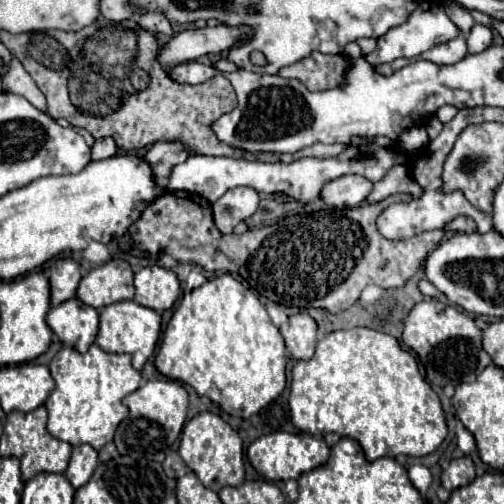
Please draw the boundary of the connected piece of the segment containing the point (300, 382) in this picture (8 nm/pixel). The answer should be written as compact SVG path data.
M370 328L332 332L316 344L316 354L312 356L312 360L296 362L296 366L292 368L288 404L292 424L298 430L312 436L322 436L328 432L348 436L362 446L368 462L382 456L394 458L398 454L426 456L434 452L448 434L440 400L420 376L416 360L400 348L396 338Z

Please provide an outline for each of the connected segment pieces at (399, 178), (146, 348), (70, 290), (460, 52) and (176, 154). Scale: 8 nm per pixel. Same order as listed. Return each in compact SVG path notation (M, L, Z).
M394 164L386 172L386 176L380 182L376 182L376 186L374 186L368 202L380 202L380 200L384 200L384 198L388 198L392 194L400 194L400 192L410 194L414 200L422 196L422 188L412 178L410 170L404 164Z
M134 300L114 302L110 306L104 306L100 310L100 330L96 336L96 344L104 352L116 352L116 354L130 354L132 366L136 370L142 370L146 360L152 356L156 342L160 338L160 314L156 310L148 310Z
M70 258L54 260L50 270L48 270L52 304L58 306L64 300L70 300L76 294L80 278L82 278L80 276L80 266L78 266L76 260L70 260Z
M458 36L458 38L452 38L450 42L434 46L432 50L424 52L420 58L444 66L444 64L454 64L454 62L462 60L464 56L466 56L466 40L464 40L464 36Z
M170 140L170 142L156 142L144 158L148 158L148 162L152 162L152 170L156 174L156 180L162 186L166 186L172 168L182 164L192 154L196 154L196 152L188 150L180 140Z

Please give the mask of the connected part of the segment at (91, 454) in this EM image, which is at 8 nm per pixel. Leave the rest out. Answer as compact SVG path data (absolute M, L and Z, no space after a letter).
M88 444L76 446L72 450L72 458L70 458L70 464L68 464L64 476L68 478L68 482L74 488L80 488L90 480L96 464L98 464L98 454L92 446L88 446Z

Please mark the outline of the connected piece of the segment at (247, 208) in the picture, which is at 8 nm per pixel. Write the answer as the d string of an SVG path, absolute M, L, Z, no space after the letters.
M248 186L232 188L212 204L216 228L222 234L232 234L234 226L252 216L256 208L258 208L258 192L254 188Z

